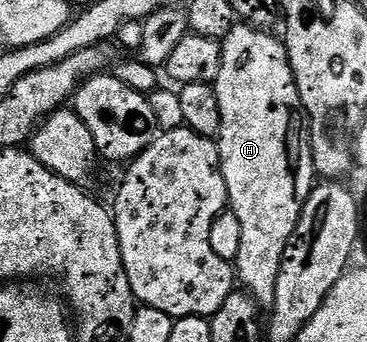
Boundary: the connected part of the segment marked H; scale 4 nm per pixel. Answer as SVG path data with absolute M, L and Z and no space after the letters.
M244 22L234 23L232 30L228 32L224 40L221 41L221 61L219 62L219 74L215 81L217 97L219 98L219 114L221 115L221 131L217 133L217 149L221 155L221 169L223 178L227 182L227 194L229 195L228 207L239 218L239 227L243 233L243 242L239 245L239 254L235 261L235 276L240 287L253 297L253 303L258 309L272 309L275 302L275 278L279 278L279 266L283 262L283 254L287 250L287 242L295 230L295 226L301 217L303 206L307 202L309 195L313 193L315 187L315 173L313 171L313 155L309 149L309 137L307 135L307 124L303 119L303 109L299 90L295 82L293 67L289 61L289 51L280 39L273 37L272 31L263 28L253 28Z

